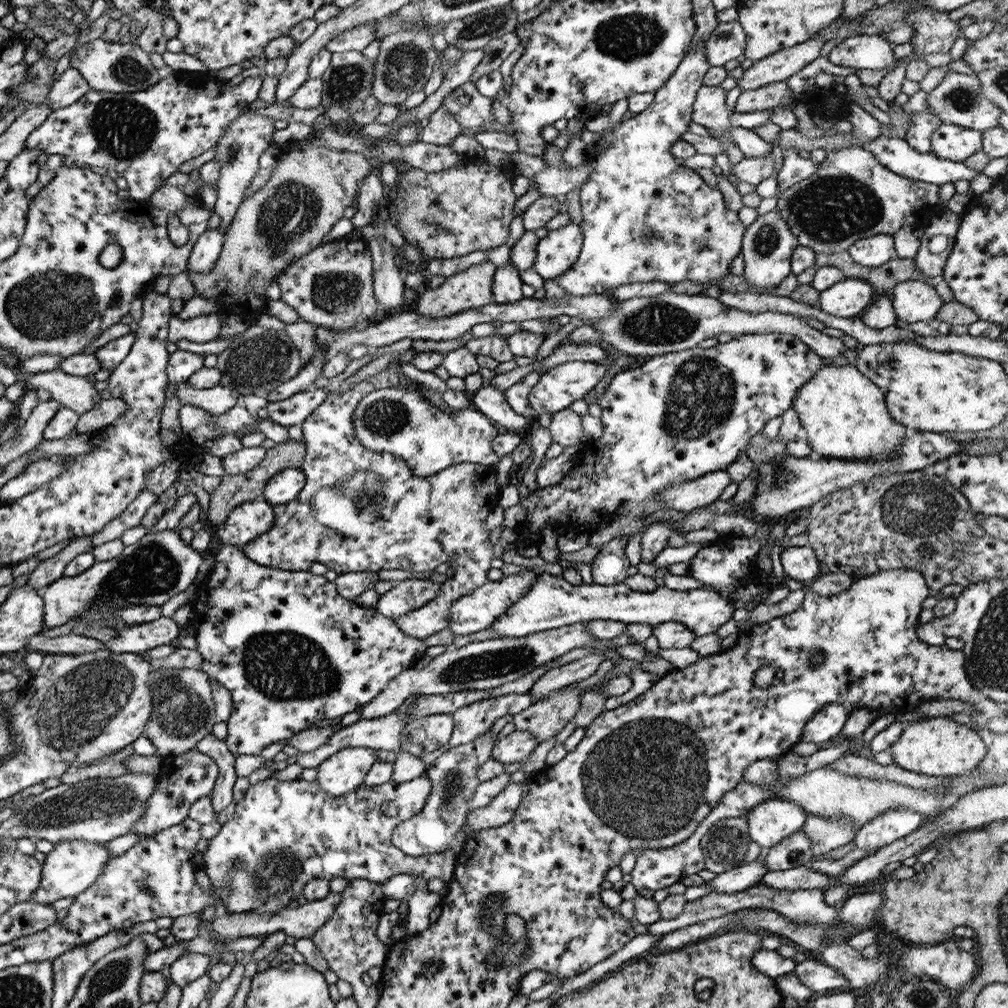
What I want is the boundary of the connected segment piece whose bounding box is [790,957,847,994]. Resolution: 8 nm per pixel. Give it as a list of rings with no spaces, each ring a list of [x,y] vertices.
[[[817,957],[797,963],[795,970],[790,974],[799,977],[799,981],[813,993],[823,994],[824,991],[845,988],[847,985],[843,976],[840,976],[834,968],[821,963]]]

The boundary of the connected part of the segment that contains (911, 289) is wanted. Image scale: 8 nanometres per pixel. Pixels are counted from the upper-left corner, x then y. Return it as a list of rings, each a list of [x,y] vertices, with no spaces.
[[[923,281],[898,282],[888,293],[896,320],[914,323],[935,318],[943,302],[933,284]]]

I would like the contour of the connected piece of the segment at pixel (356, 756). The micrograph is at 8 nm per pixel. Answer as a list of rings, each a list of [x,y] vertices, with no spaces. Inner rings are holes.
[[[343,747],[316,766],[315,782],[325,794],[343,796],[363,784],[363,778],[375,761],[370,748]]]

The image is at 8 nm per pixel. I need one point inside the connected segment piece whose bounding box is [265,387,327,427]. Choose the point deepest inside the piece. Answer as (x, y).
(292, 410)

